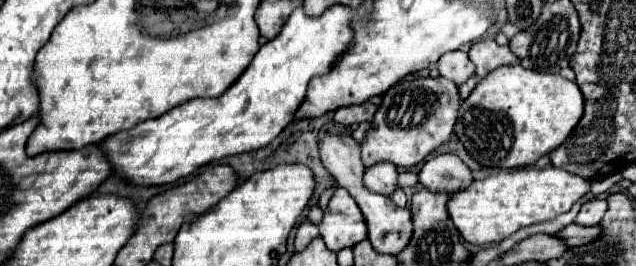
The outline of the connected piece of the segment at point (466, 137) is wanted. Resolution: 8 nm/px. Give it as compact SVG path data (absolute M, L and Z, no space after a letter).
M503 65L483 77L471 95L461 103L455 133L465 145L467 153L485 167L515 169L533 165L539 157L559 147L583 115L583 95L575 81L561 77L559 73L535 73L521 65Z

